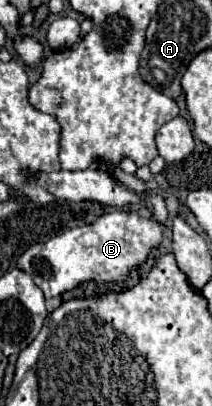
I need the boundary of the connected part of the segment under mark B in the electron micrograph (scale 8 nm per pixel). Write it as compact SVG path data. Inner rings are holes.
M113 210L103 214L93 224L71 228L59 236L49 238L45 244L29 246L21 254L17 266L33 276L45 298L53 298L91 280L97 284L125 282L129 274L137 270L149 258L149 254L161 246L161 242L163 230L159 222L143 218L137 212Z

